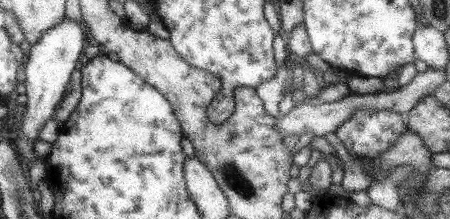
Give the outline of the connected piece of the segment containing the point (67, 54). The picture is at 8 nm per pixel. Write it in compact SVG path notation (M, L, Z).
M65 17L61 20L52 29L46 29L40 39L30 46L28 61L25 62L22 70L21 80L25 87L27 100L24 105L26 110L23 112L20 136L16 140L16 149L20 152L20 157L25 157L24 165L28 167L35 162L42 162L42 159L34 157L32 153L32 141L38 140L36 131L40 129L42 123L51 119L56 103L66 92L71 73L79 67L78 57L86 46L81 26Z

